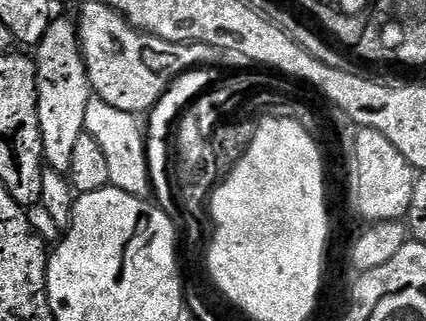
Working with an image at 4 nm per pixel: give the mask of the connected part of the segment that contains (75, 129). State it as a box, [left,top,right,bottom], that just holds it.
[33,16,93,175]

